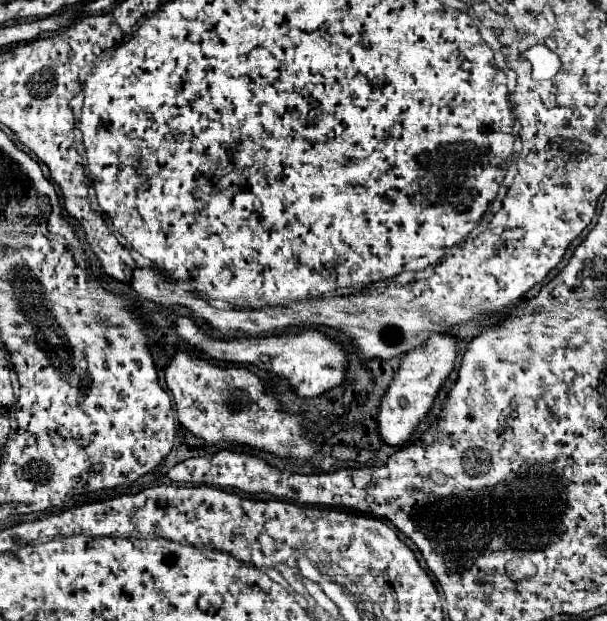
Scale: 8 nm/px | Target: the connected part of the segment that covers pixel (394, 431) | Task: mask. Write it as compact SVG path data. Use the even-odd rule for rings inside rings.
M435 333L431 335L421 347L409 351L397 375L393 377L379 409L379 433L381 439L393 447L405 445L417 427L427 419L427 413L431 411L441 385L447 381L455 367L455 357L457 357L457 339L447 333Z

